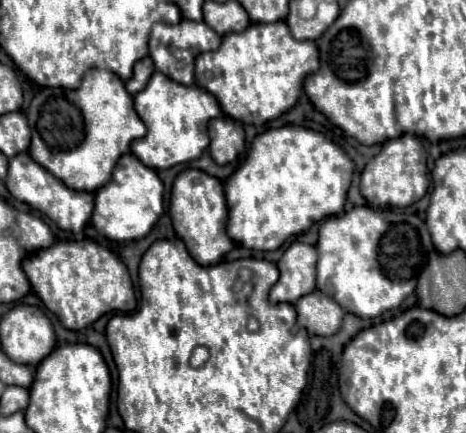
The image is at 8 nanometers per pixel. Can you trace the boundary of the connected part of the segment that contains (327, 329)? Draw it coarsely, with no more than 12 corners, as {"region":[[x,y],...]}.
{"region":[[313,291],[295,305],[299,325],[331,337],[345,311]]}

